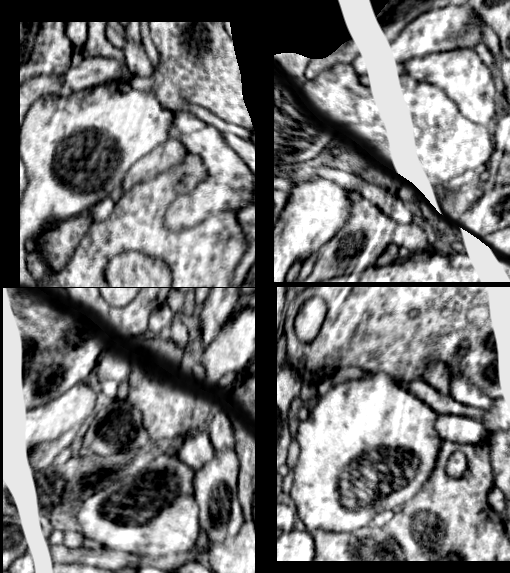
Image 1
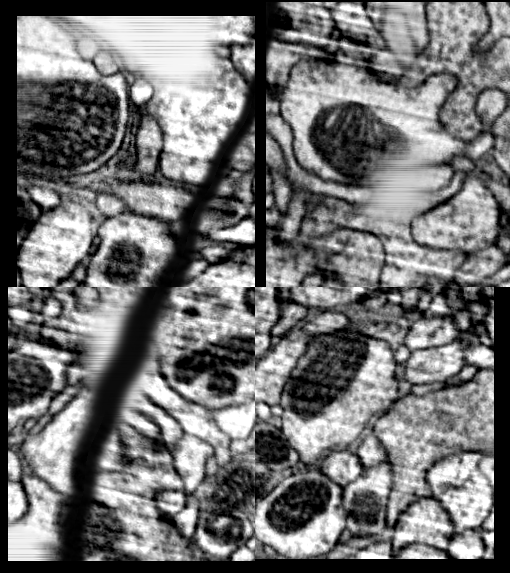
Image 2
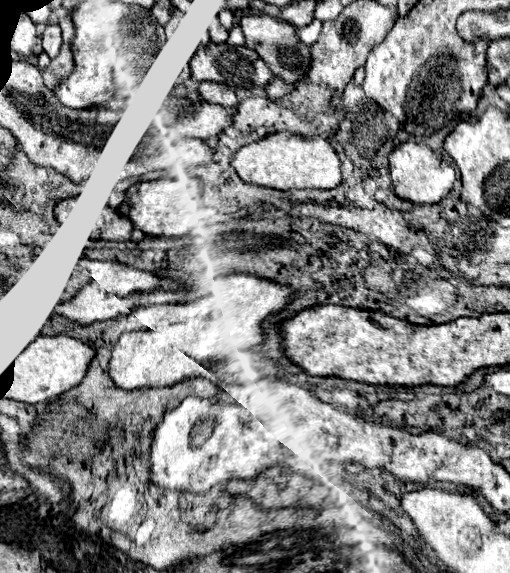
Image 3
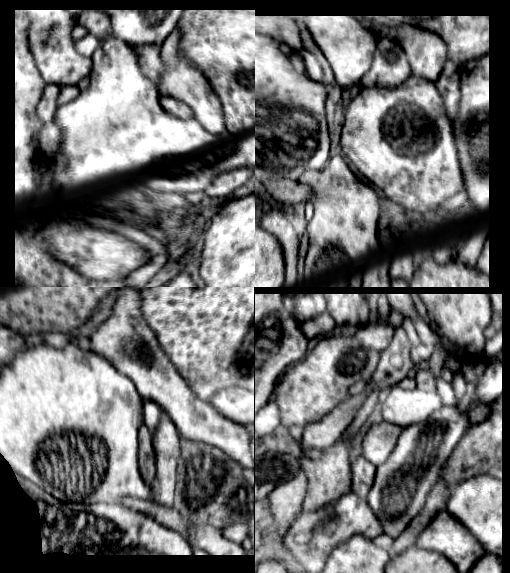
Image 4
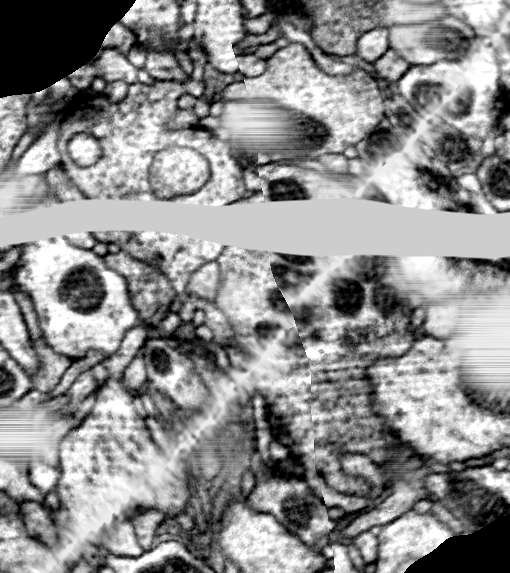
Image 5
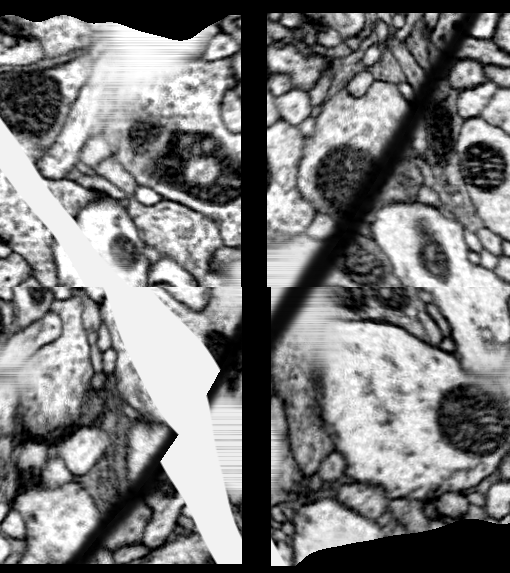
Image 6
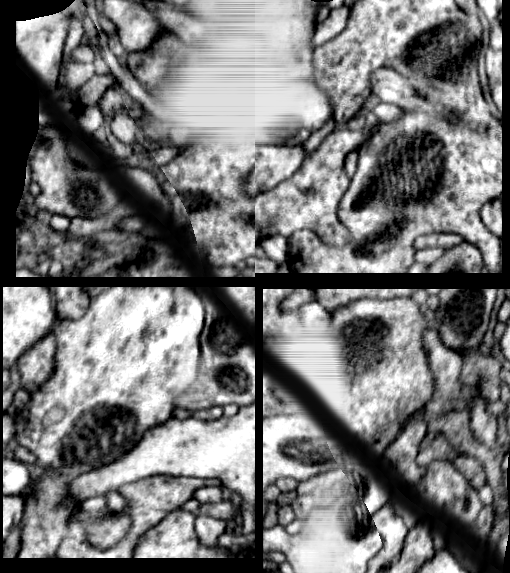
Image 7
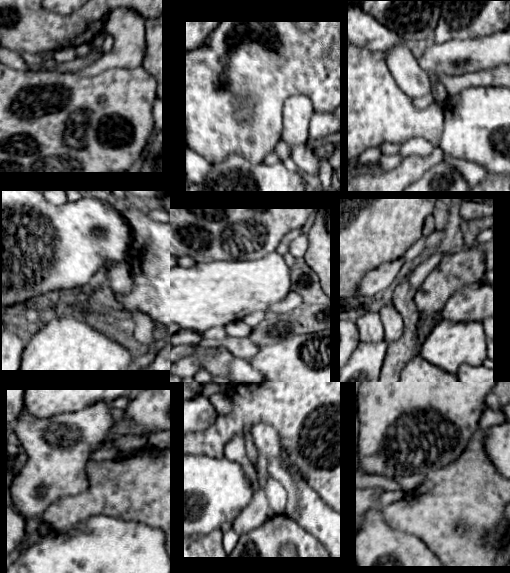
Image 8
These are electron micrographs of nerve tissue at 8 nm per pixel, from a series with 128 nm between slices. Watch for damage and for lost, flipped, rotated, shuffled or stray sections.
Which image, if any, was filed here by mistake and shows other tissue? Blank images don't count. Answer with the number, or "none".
3

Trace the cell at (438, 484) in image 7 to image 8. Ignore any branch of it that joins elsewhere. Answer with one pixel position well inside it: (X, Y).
(475, 302)

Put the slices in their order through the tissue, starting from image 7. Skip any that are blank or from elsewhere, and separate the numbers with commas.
7, 6, 8, 5, 1, 2, 4

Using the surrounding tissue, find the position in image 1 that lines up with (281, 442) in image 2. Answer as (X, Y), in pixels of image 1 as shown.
(127, 428)

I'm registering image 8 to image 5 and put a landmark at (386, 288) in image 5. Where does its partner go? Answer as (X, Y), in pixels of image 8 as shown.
(209, 244)

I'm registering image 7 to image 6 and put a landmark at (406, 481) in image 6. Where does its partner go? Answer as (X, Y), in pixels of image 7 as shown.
(41, 385)

